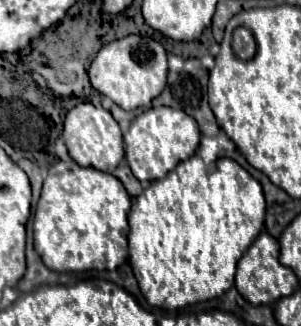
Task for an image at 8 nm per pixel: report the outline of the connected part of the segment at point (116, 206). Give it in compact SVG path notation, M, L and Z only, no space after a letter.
M61 160L49 168L49 176L43 182L43 192L33 216L33 242L43 264L55 272L83 272L83 270L115 270L127 260L127 214L131 208L131 196L123 190L123 184L101 170L81 168L73 160Z

